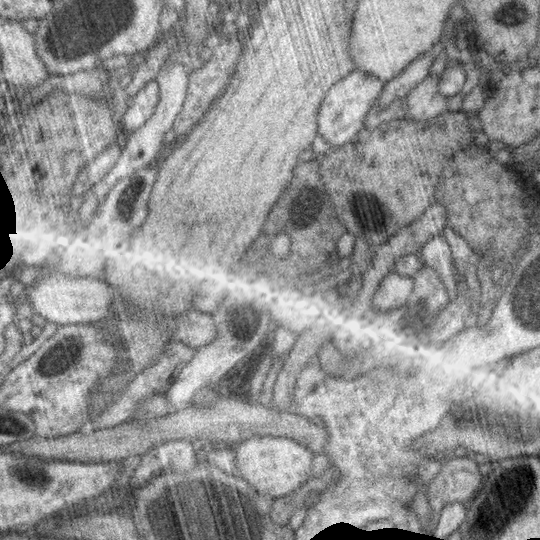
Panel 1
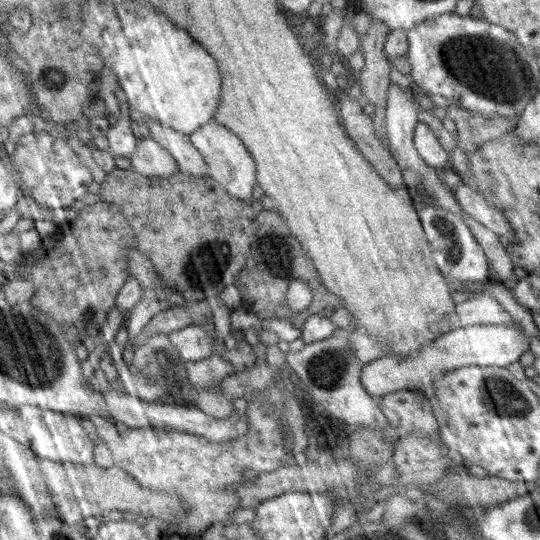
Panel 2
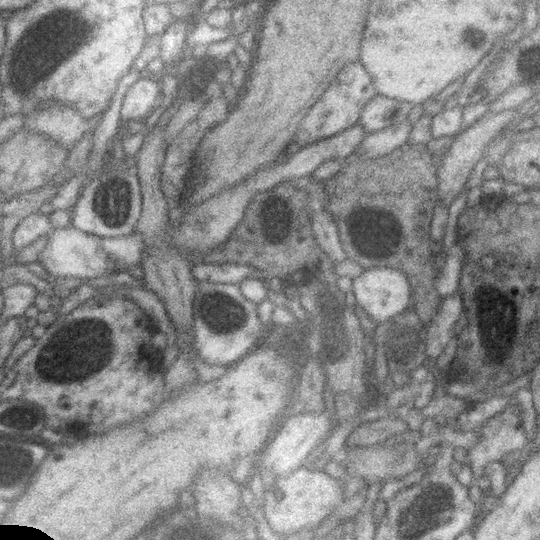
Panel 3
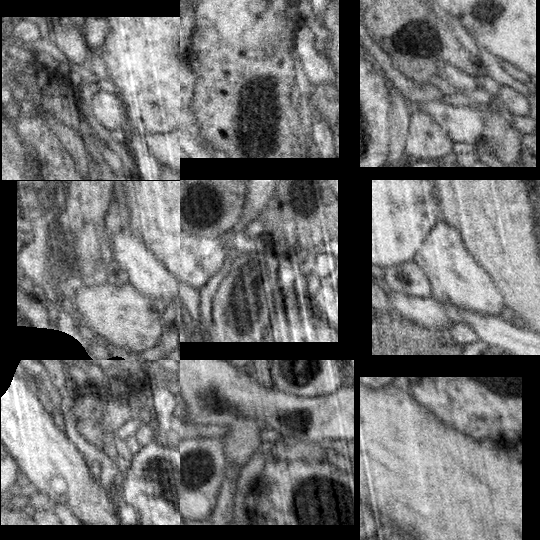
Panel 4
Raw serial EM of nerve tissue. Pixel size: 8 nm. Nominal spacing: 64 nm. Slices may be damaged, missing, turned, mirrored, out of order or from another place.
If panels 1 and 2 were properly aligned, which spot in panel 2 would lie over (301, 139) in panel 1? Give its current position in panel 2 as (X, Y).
(273, 189)

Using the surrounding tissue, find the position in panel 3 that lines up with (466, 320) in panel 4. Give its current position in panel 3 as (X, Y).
(327, 154)

